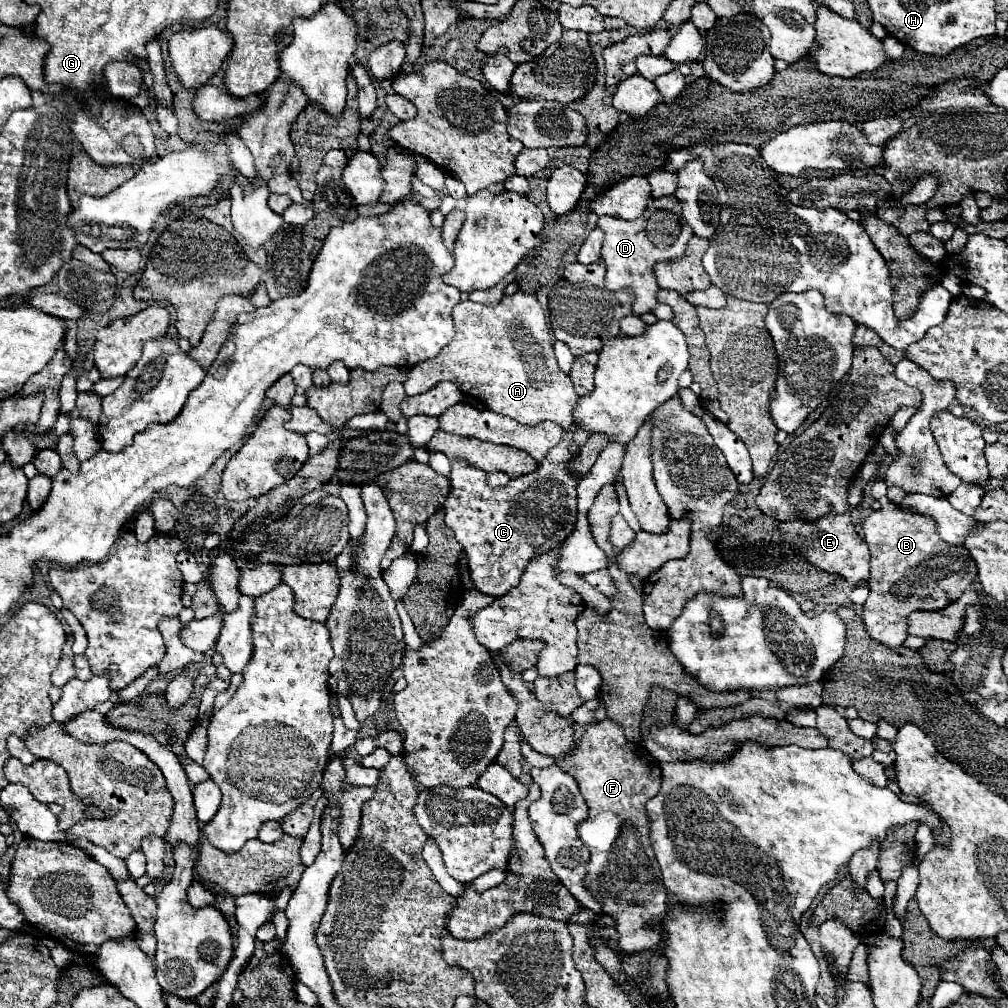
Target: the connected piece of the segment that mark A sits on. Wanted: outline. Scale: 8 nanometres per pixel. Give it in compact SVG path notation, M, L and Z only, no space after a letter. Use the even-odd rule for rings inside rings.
M503 295L495 307L461 301L453 309L455 337L433 359L409 369L407 395L421 395L441 381L451 381L463 395L483 401L491 411L525 425L555 421L565 431L573 427L573 407L579 399L573 381L565 375L553 353L553 329L549 315L535 295Z

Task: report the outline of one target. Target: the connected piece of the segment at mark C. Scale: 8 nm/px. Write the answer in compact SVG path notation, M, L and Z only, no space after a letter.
M575 425L571 433L563 433L559 445L547 453L536 471L498 488L487 485L485 471L475 469L465 461L453 461L451 493L443 505L445 525L453 529L457 543L463 547L471 579L479 591L487 595L505 595L519 585L521 575L533 557L549 553L575 531L575 489L583 475L569 467L569 463L575 459L571 445L579 445L581 449L587 443L587 435L587 431Z

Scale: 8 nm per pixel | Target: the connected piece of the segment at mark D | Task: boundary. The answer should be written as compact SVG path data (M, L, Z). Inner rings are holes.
M675 197L651 199L643 215L635 221L623 221L619 217L603 215L599 217L597 225L605 233L605 241L601 249L601 257L607 265L605 285L613 291L631 287L635 291L635 303L633 303L635 315L651 311L657 305L657 291L659 291L657 279L653 275L653 265L657 261L669 261L681 257L685 253L689 239L693 237L691 227L687 225L687 221L683 221L679 201Z

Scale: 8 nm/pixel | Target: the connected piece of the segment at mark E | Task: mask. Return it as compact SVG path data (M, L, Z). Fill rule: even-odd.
M827 515L819 521L787 521L779 523L783 537L797 549L805 559L809 559L817 569L837 573L851 583L867 581L869 579L869 549L867 543L857 535L855 527L851 525L851 515Z

